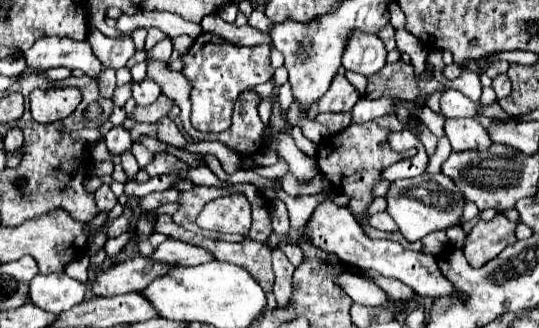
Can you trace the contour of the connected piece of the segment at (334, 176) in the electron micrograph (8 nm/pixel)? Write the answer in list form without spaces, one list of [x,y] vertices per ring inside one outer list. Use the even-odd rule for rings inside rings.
[[[387,114],[387,116],[381,116],[381,118],[375,118],[371,122],[365,122],[365,124],[351,124],[349,128],[345,128],[343,132],[339,134],[333,134],[333,136],[327,136],[319,148],[317,148],[317,164],[319,164],[319,170],[325,174],[325,178],[339,190],[343,192],[345,196],[349,196],[349,204],[347,208],[355,214],[357,222],[361,224],[363,232],[371,238],[393,238],[397,240],[399,234],[389,234],[389,232],[381,232],[381,230],[375,230],[373,226],[369,226],[367,222],[367,208],[369,204],[373,202],[373,188],[379,184],[381,180],[381,172],[385,168],[389,168],[391,164],[403,160],[403,158],[409,158],[413,156],[417,150],[411,148],[407,152],[393,152],[389,146],[387,146],[387,132],[389,130],[403,130],[407,124],[401,122],[395,114]]]

